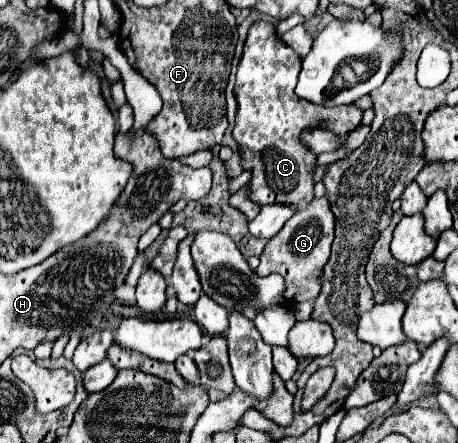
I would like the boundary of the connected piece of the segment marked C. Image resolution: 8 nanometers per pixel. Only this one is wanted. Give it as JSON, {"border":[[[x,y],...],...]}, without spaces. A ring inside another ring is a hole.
{"border":[[[255,21],[249,29],[243,57],[237,71],[235,97],[239,103],[237,123],[233,137],[241,147],[243,167],[253,171],[251,199],[259,205],[271,203],[293,203],[301,199],[313,199],[313,171],[315,153],[299,143],[303,129],[329,127],[337,135],[345,135],[355,129],[361,121],[363,111],[355,105],[341,107],[317,107],[295,95],[295,79],[301,69],[301,57],[285,45],[277,35],[275,27],[267,21]]]}

